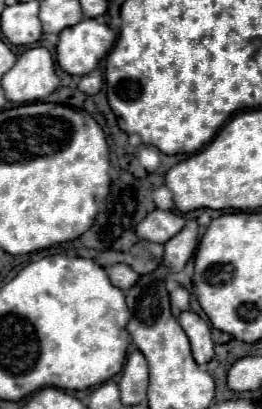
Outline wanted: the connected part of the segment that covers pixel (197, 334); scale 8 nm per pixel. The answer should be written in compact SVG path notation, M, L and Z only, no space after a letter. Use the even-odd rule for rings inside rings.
M192 311L180 313L178 321L180 321L184 333L186 333L188 339L190 339L194 361L196 361L200 367L204 367L204 365L214 357L214 349L212 349L214 345L212 345L212 337L210 337L210 327L208 327L208 323L206 323L200 315L196 315L196 313L192 313Z

